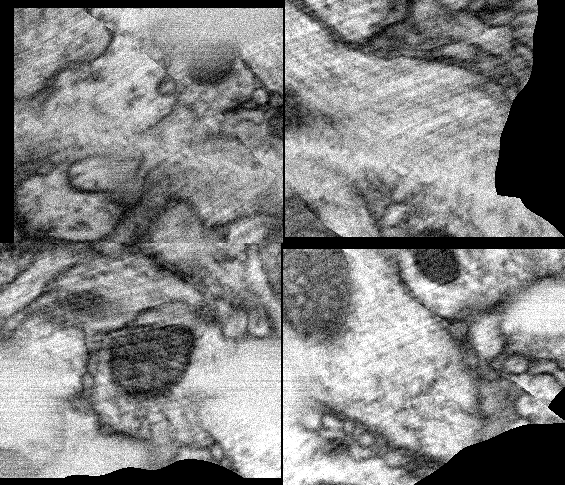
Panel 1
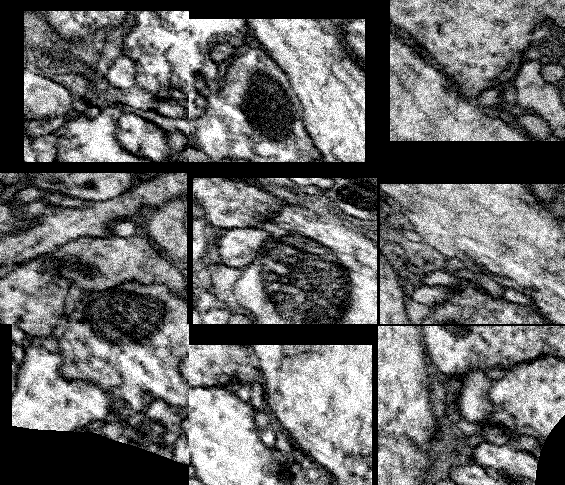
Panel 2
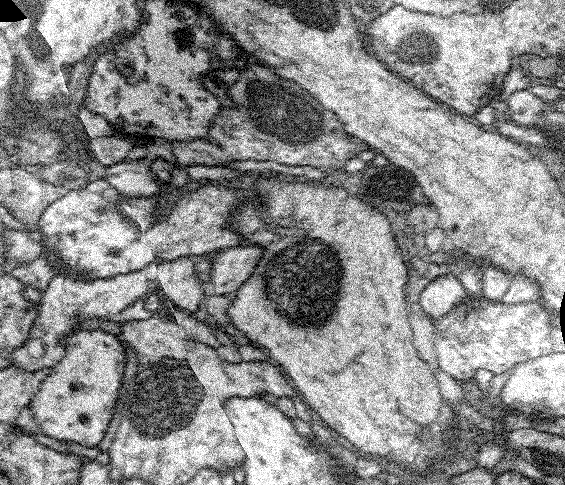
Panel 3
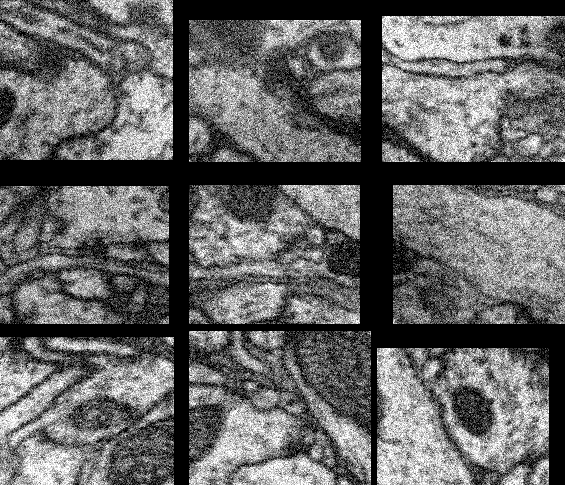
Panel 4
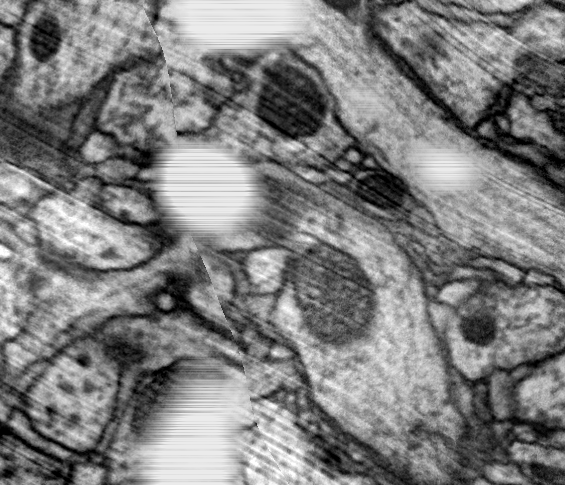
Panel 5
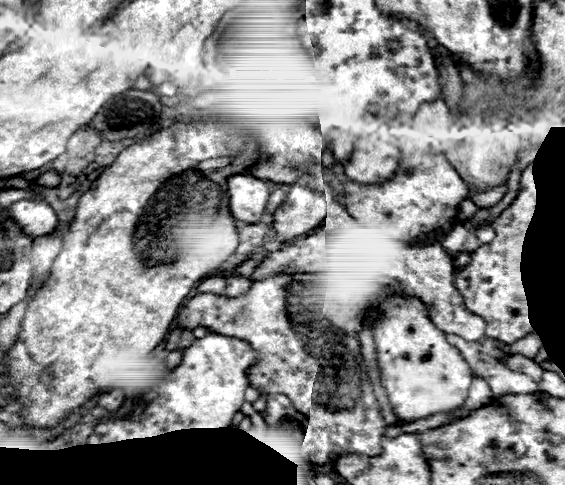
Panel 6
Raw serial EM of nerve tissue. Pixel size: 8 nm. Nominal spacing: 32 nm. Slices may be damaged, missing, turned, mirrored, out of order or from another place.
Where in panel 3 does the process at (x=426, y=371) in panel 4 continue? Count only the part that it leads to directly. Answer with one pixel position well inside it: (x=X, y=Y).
(x=444, y=294)

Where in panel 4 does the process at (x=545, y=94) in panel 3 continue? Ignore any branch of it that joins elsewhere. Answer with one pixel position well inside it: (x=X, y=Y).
(x=529, y=147)

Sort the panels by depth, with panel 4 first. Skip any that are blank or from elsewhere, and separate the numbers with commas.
4, 1, 2, 5, 6, 3

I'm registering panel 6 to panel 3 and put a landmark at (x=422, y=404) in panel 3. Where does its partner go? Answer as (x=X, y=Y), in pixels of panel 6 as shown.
(x=45, y=341)

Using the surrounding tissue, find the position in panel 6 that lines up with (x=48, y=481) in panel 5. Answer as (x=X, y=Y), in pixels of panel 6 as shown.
(x=446, y=451)

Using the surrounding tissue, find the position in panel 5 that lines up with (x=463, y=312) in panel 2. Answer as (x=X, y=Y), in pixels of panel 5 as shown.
(x=484, y=301)

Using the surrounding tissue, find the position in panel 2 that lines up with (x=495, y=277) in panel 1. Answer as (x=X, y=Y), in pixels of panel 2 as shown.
(x=503, y=343)

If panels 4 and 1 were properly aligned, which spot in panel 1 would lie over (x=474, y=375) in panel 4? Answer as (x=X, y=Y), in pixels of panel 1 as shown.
(x=436, y=214)

